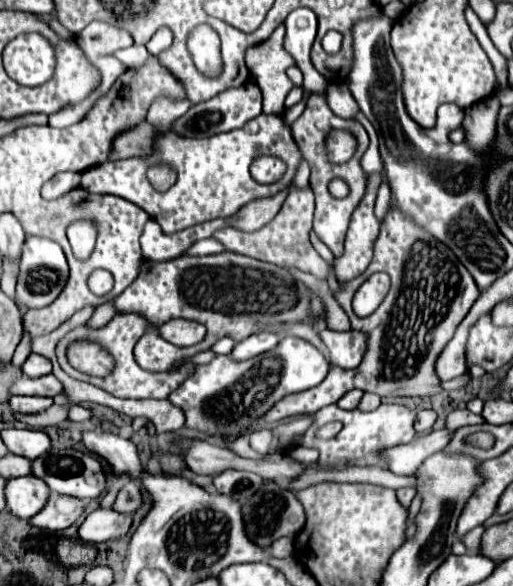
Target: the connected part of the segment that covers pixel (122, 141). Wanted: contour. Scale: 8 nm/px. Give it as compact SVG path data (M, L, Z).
M141 121L139 125L115 135L107 161L129 159L129 157L139 157L143 161L149 161L157 153L157 137L161 135L165 133L159 127L151 125L149 121Z

